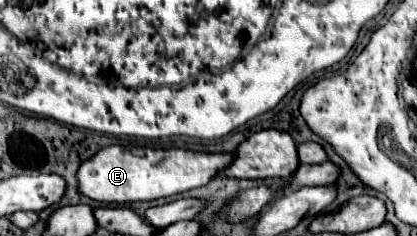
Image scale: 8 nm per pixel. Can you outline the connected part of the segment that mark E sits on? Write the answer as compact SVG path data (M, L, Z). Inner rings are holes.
M111 145L81 163L77 171L77 189L81 195L101 203L129 205L137 201L151 201L207 185L219 167L227 167L227 163L231 163L231 155L233 153Z

